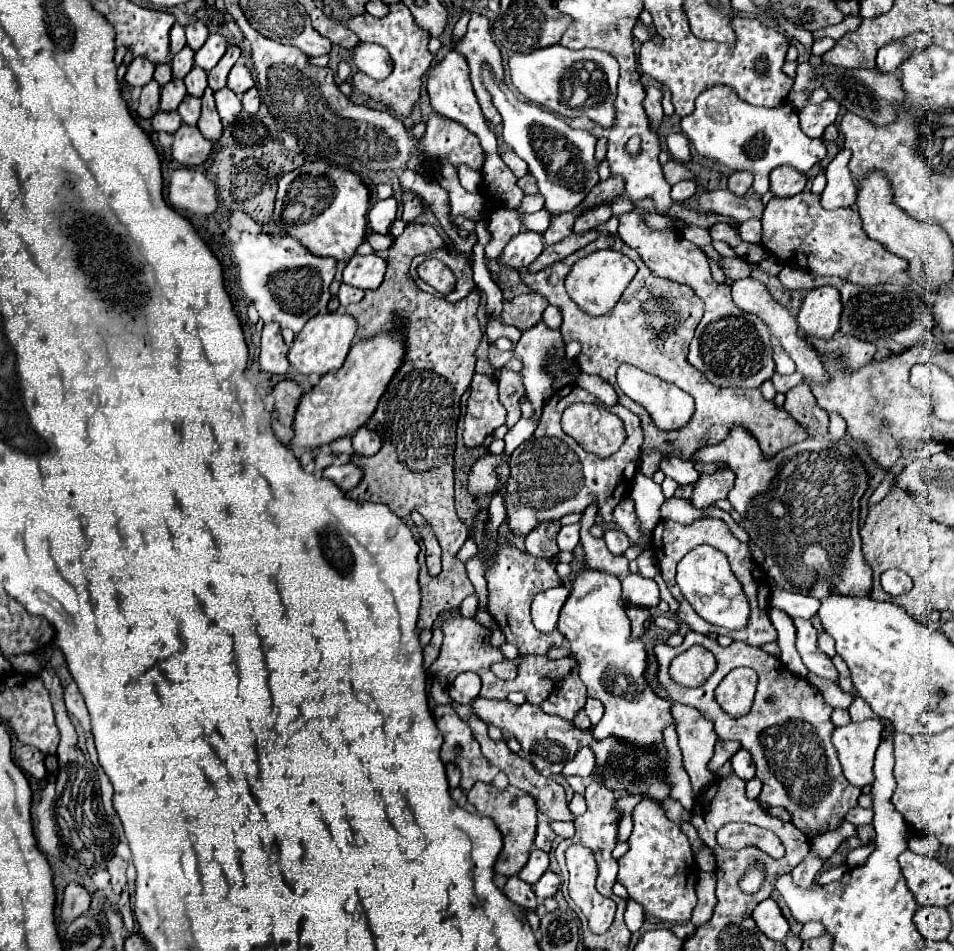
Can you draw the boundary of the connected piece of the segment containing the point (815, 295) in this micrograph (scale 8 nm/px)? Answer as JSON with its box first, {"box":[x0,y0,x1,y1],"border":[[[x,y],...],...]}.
{"box":[797,286,841,338],"border":[[[831,286],[811,290],[799,310],[797,324],[807,336],[815,338],[833,338],[839,330],[841,318],[841,298],[839,292]]]}

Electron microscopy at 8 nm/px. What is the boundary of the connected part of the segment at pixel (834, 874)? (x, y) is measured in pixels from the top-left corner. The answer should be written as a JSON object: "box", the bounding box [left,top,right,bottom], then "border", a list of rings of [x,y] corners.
{"box":[819,866,847,884],"border":[[[837,866],[837,868],[829,868],[825,870],[821,876],[819,876],[819,884],[829,884],[833,880],[839,880],[843,874],[845,874],[847,866]]]}

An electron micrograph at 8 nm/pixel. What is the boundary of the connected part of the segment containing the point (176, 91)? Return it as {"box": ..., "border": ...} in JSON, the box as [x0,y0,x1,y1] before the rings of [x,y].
{"box":[161,80,187,112],"border":[[[171,80],[169,84],[165,84],[161,88],[161,110],[163,112],[177,110],[179,102],[183,102],[185,96],[187,96],[187,92],[185,92],[183,80]]]}

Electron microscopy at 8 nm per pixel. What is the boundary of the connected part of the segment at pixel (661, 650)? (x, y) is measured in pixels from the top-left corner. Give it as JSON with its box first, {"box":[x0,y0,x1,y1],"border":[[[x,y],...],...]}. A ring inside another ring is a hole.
{"box":[655,630,861,840],"border":[[[693,630],[685,634],[685,642],[681,646],[671,647],[663,642],[655,644],[655,658],[659,664],[657,680],[667,690],[671,700],[697,708],[707,720],[713,722],[715,732],[721,740],[739,740],[741,746],[751,752],[757,766],[757,778],[763,782],[761,802],[785,808],[791,814],[793,826],[803,830],[809,840],[839,828],[847,810],[857,806],[861,790],[853,788],[841,772],[839,756],[835,754],[835,746],[831,742],[831,734],[835,730],[835,724],[831,722],[833,706],[825,702],[815,686],[811,686],[805,678],[791,674],[787,668],[783,668],[779,658],[767,654],[761,648],[743,642],[733,642],[723,648],[709,636]],[[693,644],[705,646],[715,654],[717,670],[703,686],[683,688],[669,678],[667,668],[677,654],[685,652]],[[733,666],[749,666],[759,674],[753,708],[747,716],[741,716],[737,720],[729,718],[713,698],[713,690],[733,670]]]}

